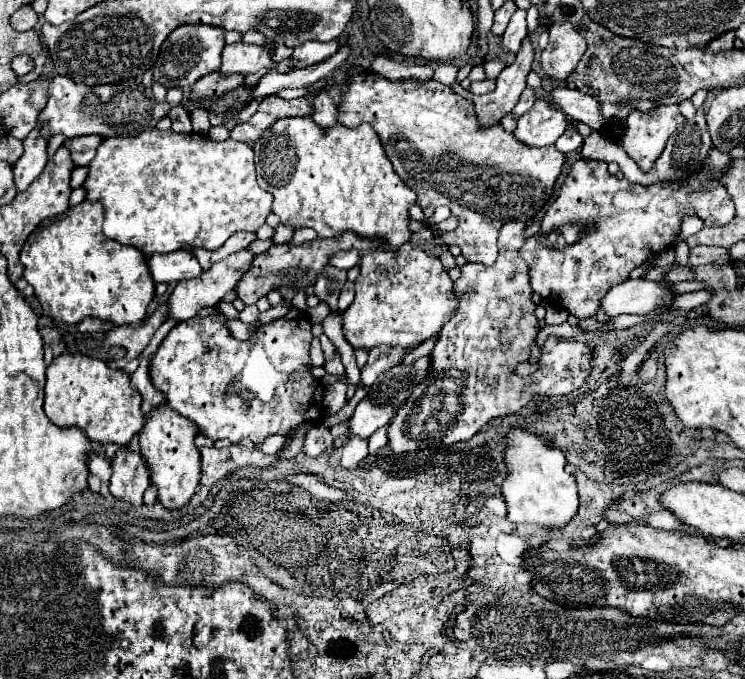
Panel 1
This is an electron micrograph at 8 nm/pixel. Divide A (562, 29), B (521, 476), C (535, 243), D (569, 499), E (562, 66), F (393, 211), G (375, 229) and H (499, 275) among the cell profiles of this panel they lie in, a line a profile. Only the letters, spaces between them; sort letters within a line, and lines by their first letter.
A E
B D
C
F G
H

